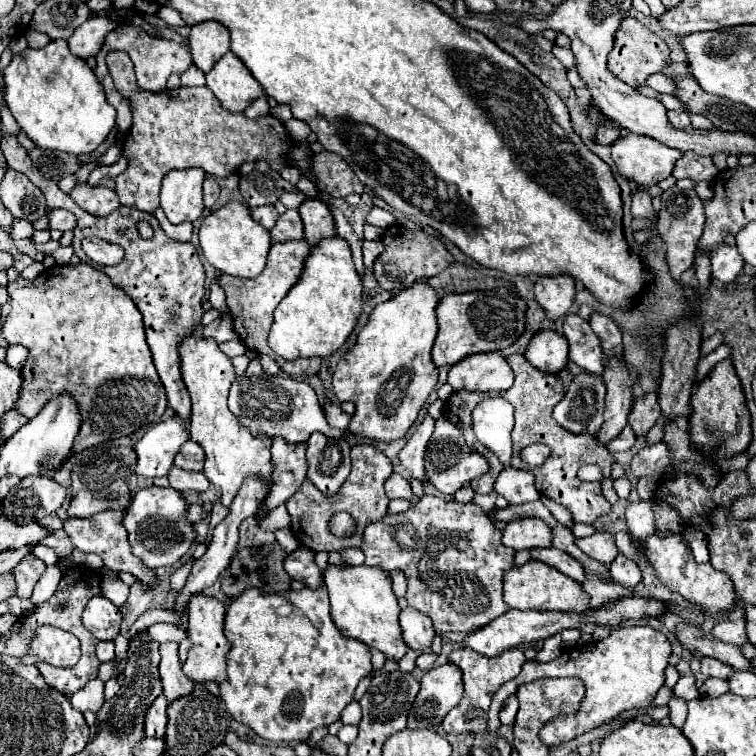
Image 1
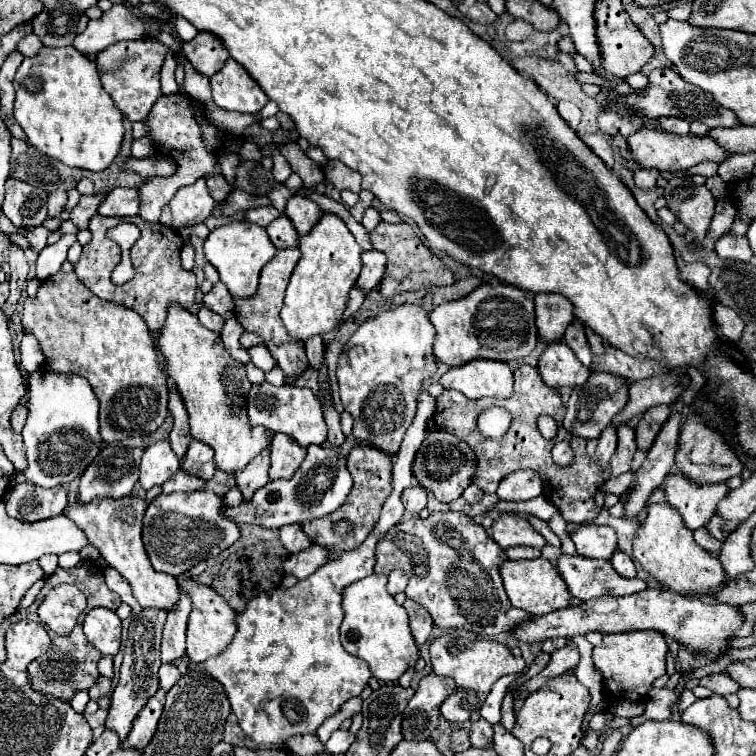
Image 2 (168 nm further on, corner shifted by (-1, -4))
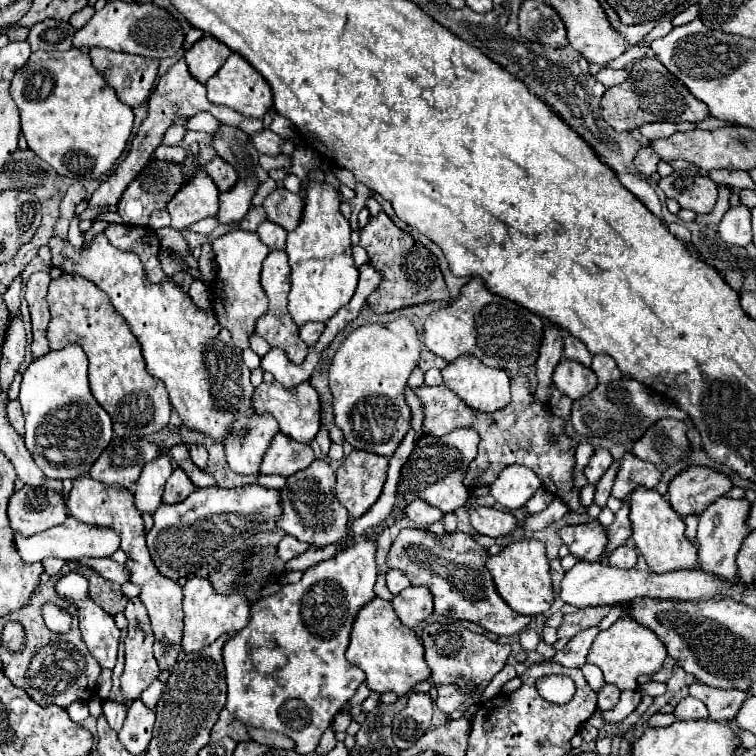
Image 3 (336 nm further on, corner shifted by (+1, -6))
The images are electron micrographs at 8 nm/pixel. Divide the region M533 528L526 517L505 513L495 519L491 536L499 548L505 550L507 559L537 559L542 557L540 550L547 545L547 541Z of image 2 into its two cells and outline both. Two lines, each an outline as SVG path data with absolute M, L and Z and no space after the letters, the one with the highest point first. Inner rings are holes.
M505 513L495 519L491 536L503 550L518 546L541 550L547 545L547 541L533 528L526 517Z
M523 546L506 549L505 553L507 555L507 559L512 561L531 560L537 559L537 557L542 557L540 549Z

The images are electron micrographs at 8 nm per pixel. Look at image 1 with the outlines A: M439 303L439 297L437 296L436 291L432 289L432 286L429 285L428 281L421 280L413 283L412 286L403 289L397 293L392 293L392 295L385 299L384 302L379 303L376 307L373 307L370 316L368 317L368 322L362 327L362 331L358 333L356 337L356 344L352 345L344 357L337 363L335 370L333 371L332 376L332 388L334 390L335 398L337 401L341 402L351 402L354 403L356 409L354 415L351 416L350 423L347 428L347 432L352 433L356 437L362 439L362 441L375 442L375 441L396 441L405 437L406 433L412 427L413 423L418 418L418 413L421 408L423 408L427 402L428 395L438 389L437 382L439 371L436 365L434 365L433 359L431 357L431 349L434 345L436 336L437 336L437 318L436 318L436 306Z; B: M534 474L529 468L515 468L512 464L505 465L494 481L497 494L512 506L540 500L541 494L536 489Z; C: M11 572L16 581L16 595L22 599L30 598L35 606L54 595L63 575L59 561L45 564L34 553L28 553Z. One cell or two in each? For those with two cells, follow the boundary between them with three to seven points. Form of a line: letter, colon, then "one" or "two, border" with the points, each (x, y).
A: one
B: one
C: two, border (46, 564), (43, 573), (33, 585), (29, 597)

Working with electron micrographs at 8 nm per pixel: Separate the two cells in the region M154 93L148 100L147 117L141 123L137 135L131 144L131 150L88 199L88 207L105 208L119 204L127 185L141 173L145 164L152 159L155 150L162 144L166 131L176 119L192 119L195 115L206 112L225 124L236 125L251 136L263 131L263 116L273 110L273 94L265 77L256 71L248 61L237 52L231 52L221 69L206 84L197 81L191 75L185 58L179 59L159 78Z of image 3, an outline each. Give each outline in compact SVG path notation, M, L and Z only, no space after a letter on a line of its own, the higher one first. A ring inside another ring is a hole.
M231 52L221 69L207 81L206 93L209 101L216 105L229 107L247 118L263 119L263 116L274 108L274 99L269 83L237 52Z
M185 58L179 59L168 71L159 78L159 83L154 87L154 93L148 100L147 117L141 123L137 135L135 135L131 144L131 150L122 161L119 161L115 168L108 173L109 178L105 179L99 187L94 191L92 197L88 199L88 207L105 208L107 206L119 204L119 200L123 196L127 185L141 173L145 164L152 159L155 150L162 144L162 139L166 131L173 126L173 121L176 119L192 119L195 115L206 112L211 114L212 117L217 118L220 122L225 124L236 125L244 129L247 135L251 136L259 131L263 131L262 119L247 118L243 115L236 113L233 109L225 107L224 105L216 105L209 101L206 93L206 84L197 81L191 75Z

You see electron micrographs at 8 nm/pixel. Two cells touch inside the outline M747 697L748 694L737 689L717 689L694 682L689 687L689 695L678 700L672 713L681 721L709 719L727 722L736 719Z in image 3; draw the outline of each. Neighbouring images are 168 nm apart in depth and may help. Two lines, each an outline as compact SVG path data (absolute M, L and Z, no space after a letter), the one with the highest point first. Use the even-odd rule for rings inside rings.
M694 682L689 687L689 695L704 703L709 720L727 722L736 719L737 712L744 706L748 694L737 689L717 689Z
M687 695L687 697L682 697L682 699L679 699L674 709L675 711L672 713L675 715L677 720L689 721L709 719L708 711L706 710L704 703L691 695Z

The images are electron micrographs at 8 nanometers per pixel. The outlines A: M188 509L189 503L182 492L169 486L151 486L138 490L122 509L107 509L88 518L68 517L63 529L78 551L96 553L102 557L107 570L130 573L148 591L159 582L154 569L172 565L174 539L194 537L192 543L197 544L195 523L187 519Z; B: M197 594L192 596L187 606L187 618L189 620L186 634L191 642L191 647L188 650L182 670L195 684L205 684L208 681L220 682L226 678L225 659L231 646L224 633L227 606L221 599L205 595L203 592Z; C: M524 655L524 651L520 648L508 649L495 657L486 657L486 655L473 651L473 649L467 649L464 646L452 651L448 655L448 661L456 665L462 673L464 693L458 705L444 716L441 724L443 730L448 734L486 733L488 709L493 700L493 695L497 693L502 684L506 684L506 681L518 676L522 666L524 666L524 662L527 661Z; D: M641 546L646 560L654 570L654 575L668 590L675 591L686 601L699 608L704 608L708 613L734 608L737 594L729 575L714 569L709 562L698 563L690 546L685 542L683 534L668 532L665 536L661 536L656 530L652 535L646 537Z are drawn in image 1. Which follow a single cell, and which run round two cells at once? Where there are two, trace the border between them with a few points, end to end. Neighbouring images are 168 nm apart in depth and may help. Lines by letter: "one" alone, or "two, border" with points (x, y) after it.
A: two, border (126, 507), (122, 523), (132, 552), (148, 567), (153, 569)
B: one
C: one
D: one

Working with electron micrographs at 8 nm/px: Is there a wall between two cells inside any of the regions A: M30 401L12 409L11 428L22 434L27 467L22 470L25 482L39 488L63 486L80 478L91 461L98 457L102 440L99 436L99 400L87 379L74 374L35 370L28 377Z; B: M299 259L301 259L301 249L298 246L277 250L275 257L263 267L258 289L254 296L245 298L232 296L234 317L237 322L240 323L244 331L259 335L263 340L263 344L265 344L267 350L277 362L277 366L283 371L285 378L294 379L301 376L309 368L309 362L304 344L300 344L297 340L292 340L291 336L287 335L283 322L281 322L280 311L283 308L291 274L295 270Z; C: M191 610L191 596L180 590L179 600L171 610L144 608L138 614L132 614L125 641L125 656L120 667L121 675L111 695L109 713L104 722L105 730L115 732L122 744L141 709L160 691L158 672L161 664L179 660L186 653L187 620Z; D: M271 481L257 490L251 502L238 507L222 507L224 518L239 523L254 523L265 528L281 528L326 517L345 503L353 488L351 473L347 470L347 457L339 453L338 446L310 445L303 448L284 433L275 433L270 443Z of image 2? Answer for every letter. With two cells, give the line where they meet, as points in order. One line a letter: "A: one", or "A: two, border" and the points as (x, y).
A: two, border (27, 404), (28, 412), (26, 421), (21, 429), (22, 433)
B: one
C: two, border (168, 610), (161, 632), (159, 647), (159, 660), (162, 663)
D: two, border (306, 448), (303, 460), (290, 479), (276, 478), (271, 480)

